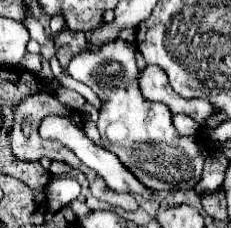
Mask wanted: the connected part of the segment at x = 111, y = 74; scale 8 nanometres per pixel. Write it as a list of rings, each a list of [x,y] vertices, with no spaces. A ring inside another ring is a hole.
[[[122,39],[102,45],[98,51],[86,51],[70,61],[66,73],[86,83],[100,97],[100,141],[114,153],[122,165],[148,189],[192,189],[202,175],[206,149],[202,155],[198,137],[182,137],[172,125],[172,113],[164,103],[144,99],[138,89],[136,47]]]

